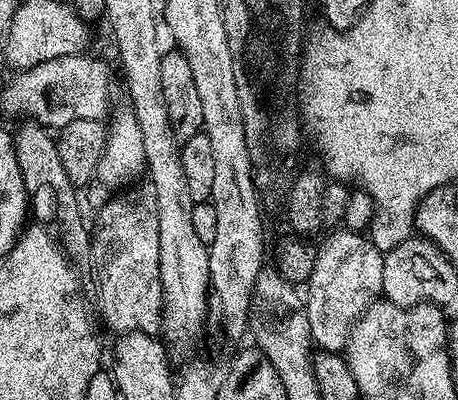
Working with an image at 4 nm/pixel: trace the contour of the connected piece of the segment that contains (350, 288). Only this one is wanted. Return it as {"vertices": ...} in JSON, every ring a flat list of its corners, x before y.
{"vertices":[[337,229,325,243,323,249,316,254,314,269,308,287,313,297,313,305,308,306,307,318,314,344,324,352,342,352,347,345,351,330,368,308,382,294,384,254,372,238,365,238,362,232,348,229]]}

